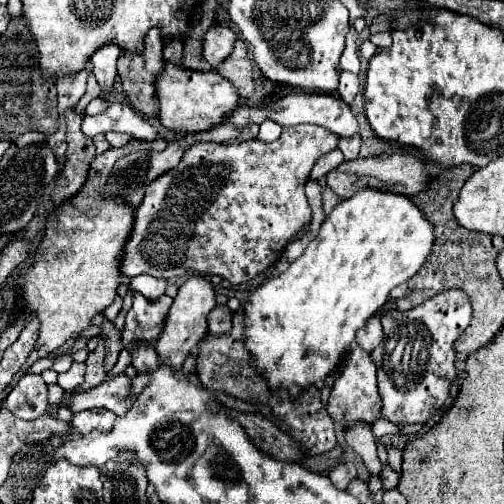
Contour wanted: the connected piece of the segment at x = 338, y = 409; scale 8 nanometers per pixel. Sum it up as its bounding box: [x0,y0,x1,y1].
[325,342,381,428]

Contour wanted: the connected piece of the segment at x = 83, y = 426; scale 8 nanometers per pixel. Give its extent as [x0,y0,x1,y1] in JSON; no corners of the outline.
[73,410,107,436]

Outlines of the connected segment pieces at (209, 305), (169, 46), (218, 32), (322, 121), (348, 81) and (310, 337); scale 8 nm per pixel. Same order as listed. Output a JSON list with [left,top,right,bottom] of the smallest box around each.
[[155,276,215,368],[163,40,183,64],[203,26,237,70],[225,92,359,136],[337,72,359,102],[237,188,433,400]]

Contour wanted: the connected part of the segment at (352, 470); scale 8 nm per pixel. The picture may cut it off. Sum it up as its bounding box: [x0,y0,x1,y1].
[329,462,357,490]

